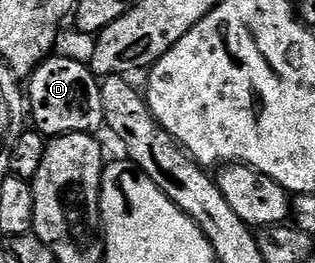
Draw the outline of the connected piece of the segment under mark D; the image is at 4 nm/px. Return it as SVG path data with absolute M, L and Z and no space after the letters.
M51 55L28 78L28 116L33 131L53 138L77 132L97 133L106 123L99 77L90 70L89 63L70 56Z

